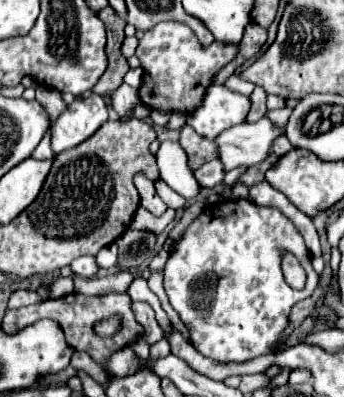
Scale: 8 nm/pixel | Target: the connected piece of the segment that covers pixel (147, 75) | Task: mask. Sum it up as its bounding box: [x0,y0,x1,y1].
[136,22,238,112]

